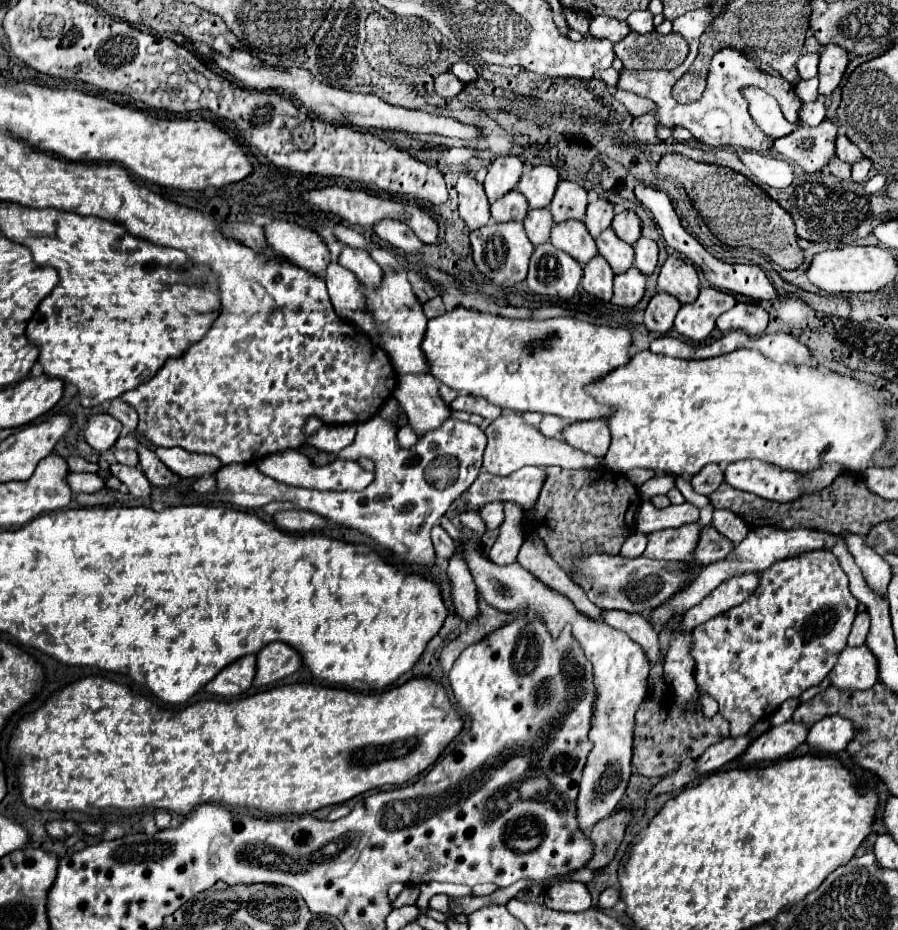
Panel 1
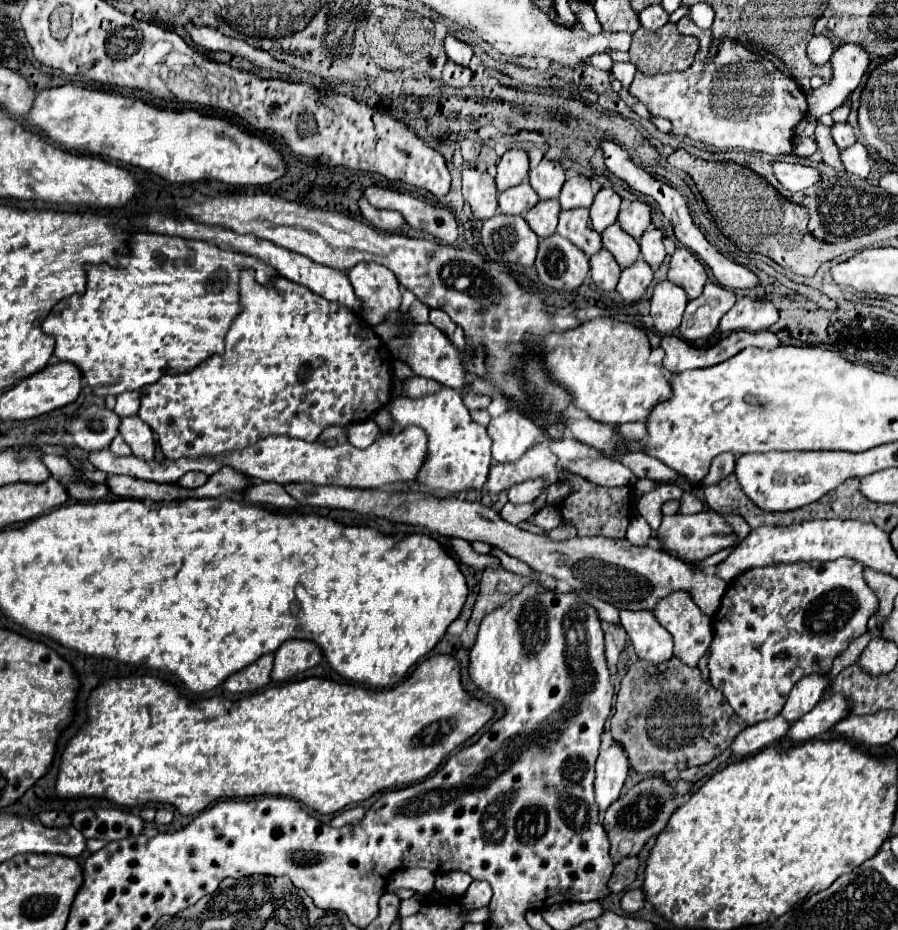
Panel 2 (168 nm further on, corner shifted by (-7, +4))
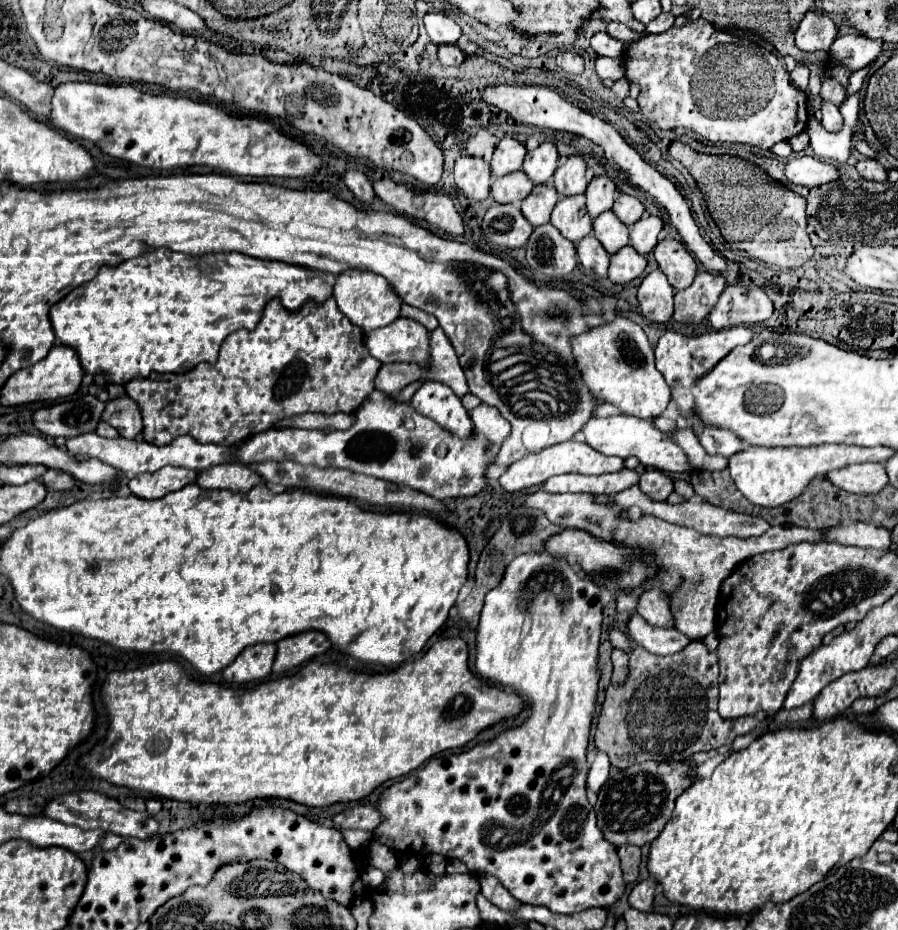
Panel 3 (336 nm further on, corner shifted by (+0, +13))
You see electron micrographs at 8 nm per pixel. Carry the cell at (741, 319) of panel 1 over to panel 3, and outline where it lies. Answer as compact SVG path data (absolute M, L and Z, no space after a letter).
M726 286L710 310L708 320L714 330L722 330L740 324L760 324L768 320L772 312L774 304L760 286Z

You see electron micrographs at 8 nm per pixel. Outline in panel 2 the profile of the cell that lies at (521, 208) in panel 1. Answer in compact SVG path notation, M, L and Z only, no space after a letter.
M523 181L517 187L511 187L499 195L499 211L503 215L525 215L539 201L533 187Z

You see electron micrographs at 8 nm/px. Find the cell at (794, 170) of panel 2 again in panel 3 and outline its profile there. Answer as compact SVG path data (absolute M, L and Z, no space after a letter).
M800 156L786 162L786 176L792 184L800 184L808 188L840 180L840 172L834 164L830 162L826 164L812 156Z

